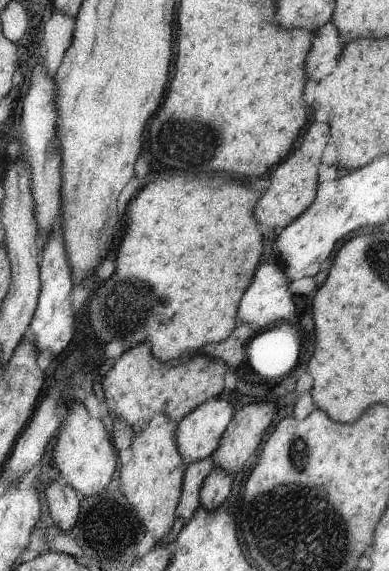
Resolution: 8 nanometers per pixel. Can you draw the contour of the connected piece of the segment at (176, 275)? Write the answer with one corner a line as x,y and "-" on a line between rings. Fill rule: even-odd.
169,173
169,177
145,185
129,203
131,217
115,257
113,274
95,288
96,296
88,297
89,327
95,337
101,343
111,343
113,339
123,339
127,331
123,345
132,348
148,343
152,354
162,362
184,360
200,353
205,344
229,337
238,323
235,313
242,298
235,295
235,277
237,287
245,289
263,251
263,235
255,229
253,217
253,207
261,194
245,183
233,181
233,177
225,177
225,173
213,173
213,177
-
129,277
133,283
139,281
139,293
129,293
129,285
119,285

